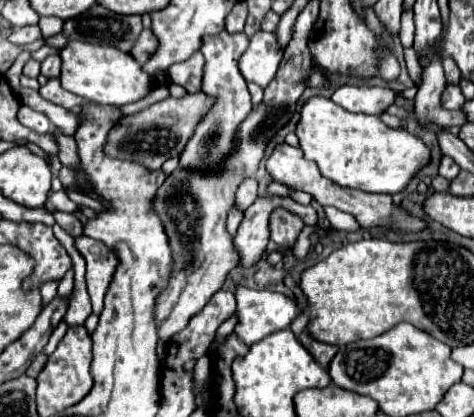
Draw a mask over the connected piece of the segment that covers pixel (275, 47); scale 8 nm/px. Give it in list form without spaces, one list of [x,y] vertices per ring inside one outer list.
[[[258,30],[250,38],[248,50],[240,58],[240,72],[246,82],[256,82],[266,88],[278,72],[278,66],[284,58],[284,50],[278,38],[272,32]]]

